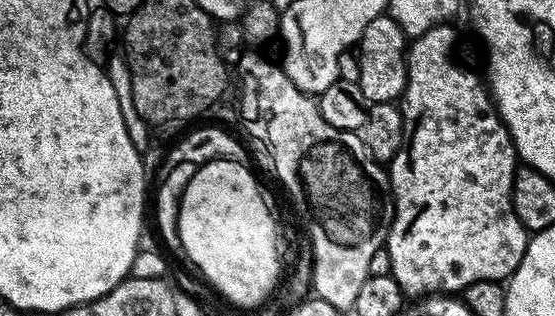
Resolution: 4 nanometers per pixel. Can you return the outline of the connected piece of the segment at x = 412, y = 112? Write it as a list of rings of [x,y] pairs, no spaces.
[[[453,24],[435,26],[422,35],[414,37],[407,46],[407,84],[405,92],[399,99],[401,114],[405,117],[407,137],[401,151],[388,163],[389,183],[393,189],[393,223],[389,229],[389,237],[386,238],[384,249],[391,256],[390,275],[398,282],[399,288],[405,296],[417,300],[422,296],[453,296],[479,280],[491,280],[504,283],[519,268],[523,260],[523,252],[527,248],[531,234],[525,229],[525,225],[515,216],[513,207],[513,177],[519,165],[517,149],[513,143],[513,137],[505,126],[501,114],[497,110],[497,104],[490,94],[484,77],[481,78],[473,70],[468,70],[457,59],[457,30]]]

